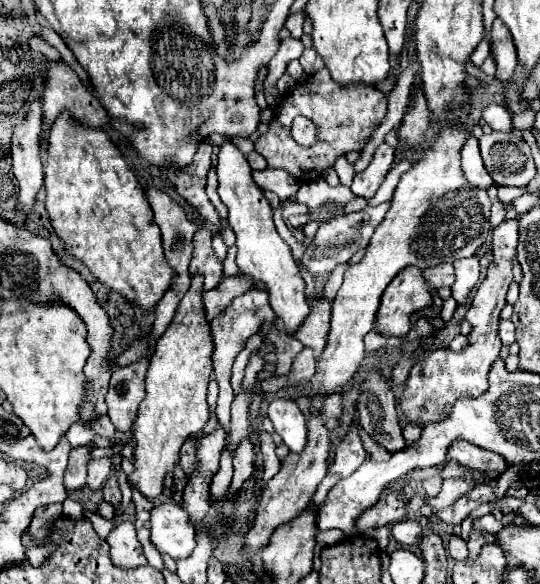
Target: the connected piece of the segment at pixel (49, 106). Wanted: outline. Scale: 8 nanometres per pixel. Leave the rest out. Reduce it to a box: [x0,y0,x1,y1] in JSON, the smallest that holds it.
[42,58,108,136]

